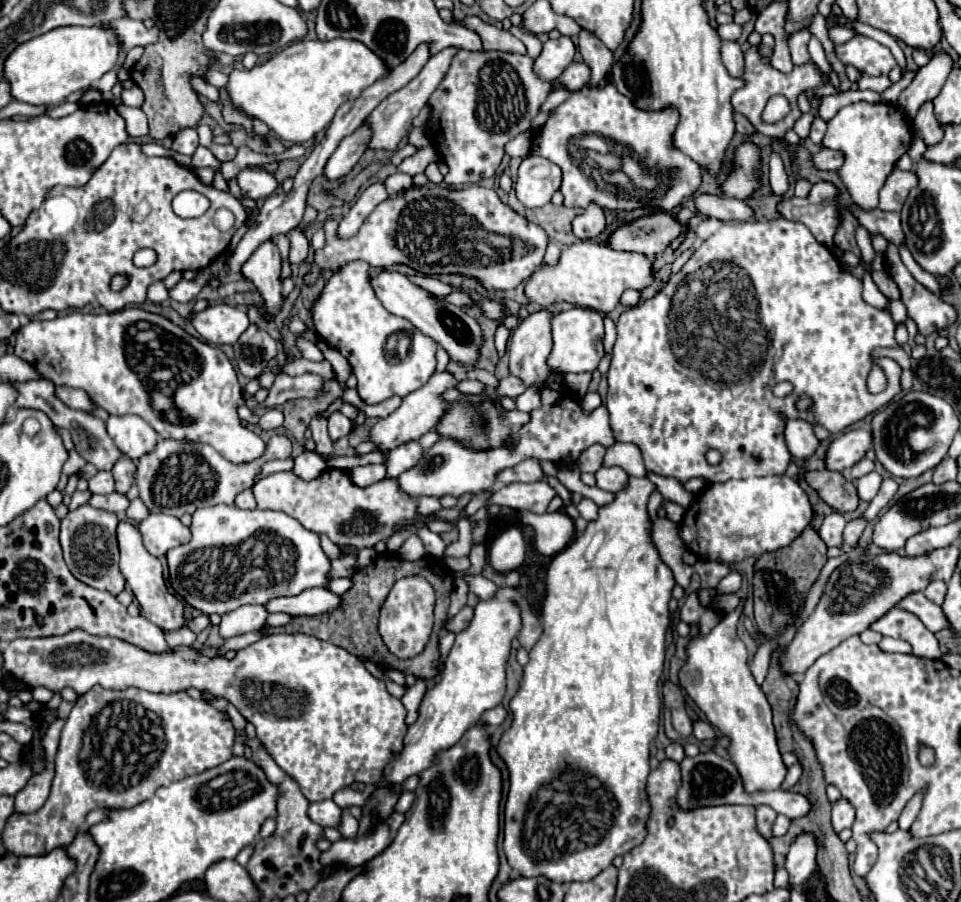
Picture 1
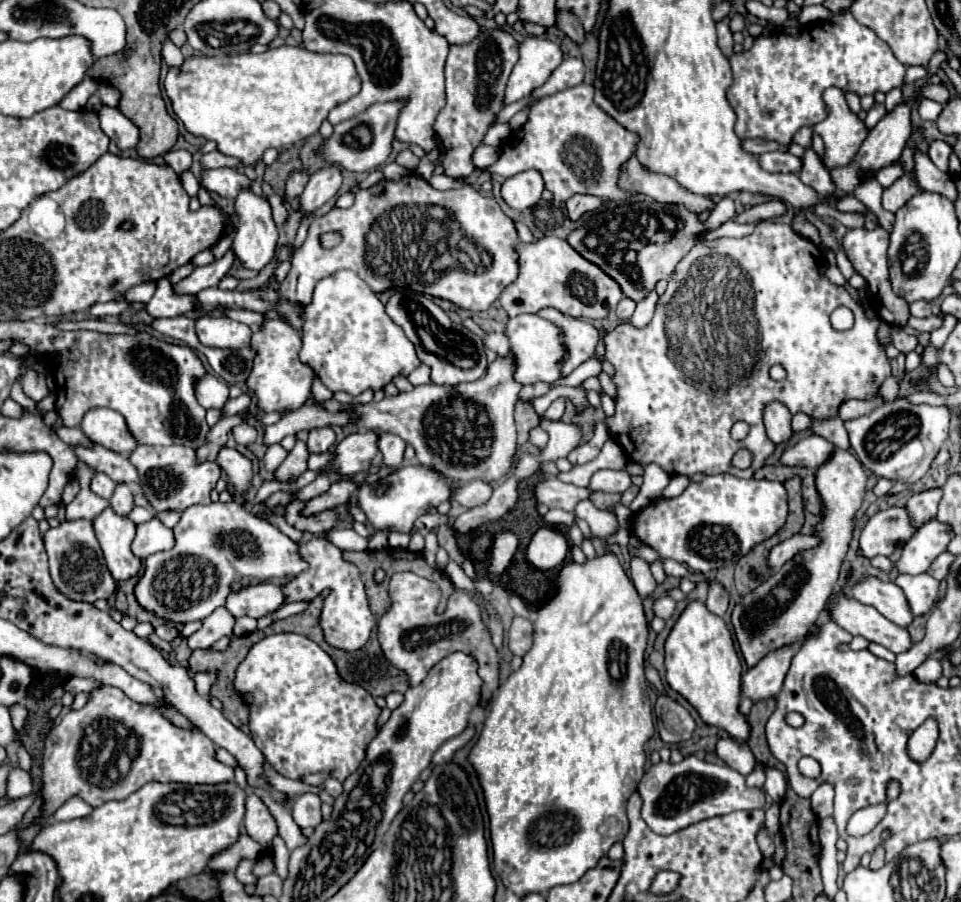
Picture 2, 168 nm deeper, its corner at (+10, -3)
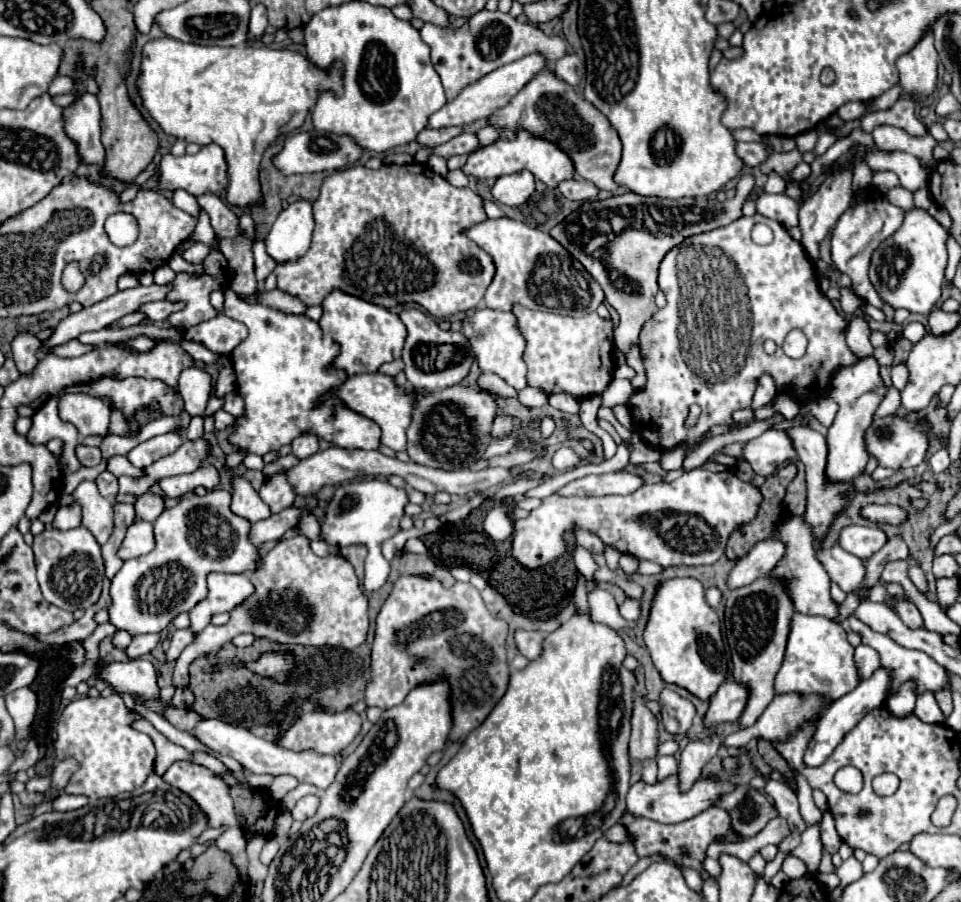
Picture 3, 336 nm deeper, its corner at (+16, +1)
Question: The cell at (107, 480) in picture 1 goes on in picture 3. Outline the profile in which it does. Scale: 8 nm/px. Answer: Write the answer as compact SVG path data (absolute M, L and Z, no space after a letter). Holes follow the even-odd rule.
M102 472L98 478L96 478L96 484L98 484L98 490L104 498L110 498L114 500L114 496L118 494L118 478L112 474L112 472Z

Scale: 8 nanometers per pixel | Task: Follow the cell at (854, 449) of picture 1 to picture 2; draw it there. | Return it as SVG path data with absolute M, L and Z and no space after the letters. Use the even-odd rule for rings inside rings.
M814 434L814 436L800 440L794 448L788 448L782 454L780 462L784 466L806 466L806 468L818 470L818 466L822 466L822 462L830 458L830 450L834 450L834 444Z

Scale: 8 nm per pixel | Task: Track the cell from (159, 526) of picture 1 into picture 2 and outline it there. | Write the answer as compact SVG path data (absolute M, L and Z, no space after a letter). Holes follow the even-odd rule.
M158 518L138 524L138 532L132 542L132 552L140 560L146 560L154 552L170 550L172 546L174 546L174 532L166 528Z

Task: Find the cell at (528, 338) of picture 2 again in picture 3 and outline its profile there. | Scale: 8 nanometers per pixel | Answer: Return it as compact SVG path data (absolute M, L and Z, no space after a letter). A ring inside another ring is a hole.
M478 308L474 314L466 316L462 322L462 334L468 338L468 344L474 352L474 358L482 372L498 374L512 388L526 388L526 364L522 360L524 338L516 328L516 318L512 312L500 312L492 308Z

